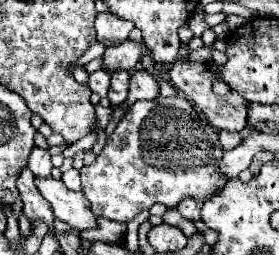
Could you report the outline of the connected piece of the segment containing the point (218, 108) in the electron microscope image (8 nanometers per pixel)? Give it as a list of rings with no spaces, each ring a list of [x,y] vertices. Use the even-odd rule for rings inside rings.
[[[211,47],[195,49],[185,59],[175,61],[171,65],[171,69],[169,69],[169,79],[171,79],[173,87],[177,87],[179,91],[183,91],[185,97],[193,105],[201,107],[201,111],[205,113],[209,125],[213,125],[215,129],[219,129],[219,131],[231,131],[231,133],[245,129],[245,125],[247,125],[245,123],[245,107],[247,107],[247,101],[237,91],[233,91],[233,89],[227,95],[215,95],[213,89],[211,89],[213,87],[213,81],[215,79],[221,79],[221,69],[213,61],[213,49]]]

